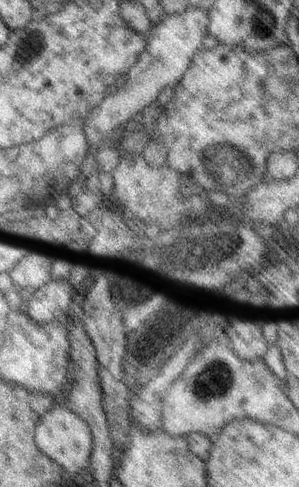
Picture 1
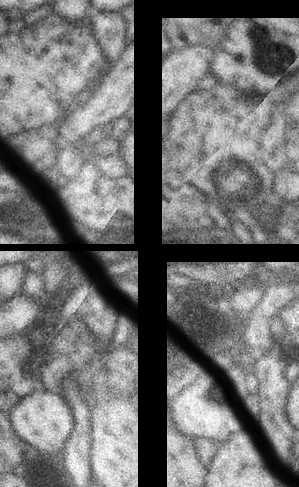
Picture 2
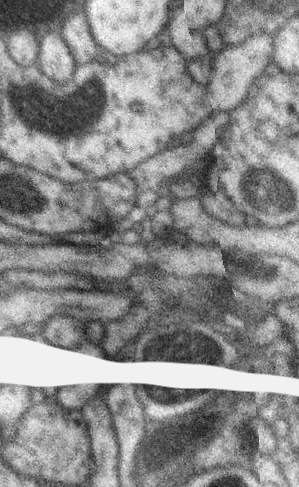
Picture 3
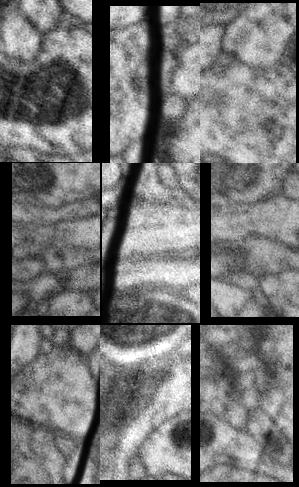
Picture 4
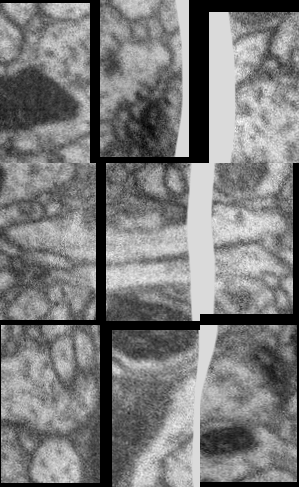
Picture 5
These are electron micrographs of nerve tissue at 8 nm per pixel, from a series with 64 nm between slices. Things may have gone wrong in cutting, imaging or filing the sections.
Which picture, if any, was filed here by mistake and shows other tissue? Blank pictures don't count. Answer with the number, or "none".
none

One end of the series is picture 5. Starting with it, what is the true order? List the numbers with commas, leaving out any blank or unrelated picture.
5, 4, 3, 1, 2

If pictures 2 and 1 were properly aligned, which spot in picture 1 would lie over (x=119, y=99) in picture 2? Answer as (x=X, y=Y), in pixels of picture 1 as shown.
(x=148, y=86)

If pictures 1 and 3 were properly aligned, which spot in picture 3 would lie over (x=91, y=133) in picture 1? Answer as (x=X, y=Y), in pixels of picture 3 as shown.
(x=147, y=177)

